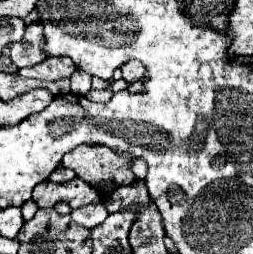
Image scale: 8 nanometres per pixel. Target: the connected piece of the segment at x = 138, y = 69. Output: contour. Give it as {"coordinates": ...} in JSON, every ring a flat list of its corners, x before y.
{"coordinates":[[130,61,130,63,122,65,122,75,128,83,144,81,146,79,146,67,140,61]]}

